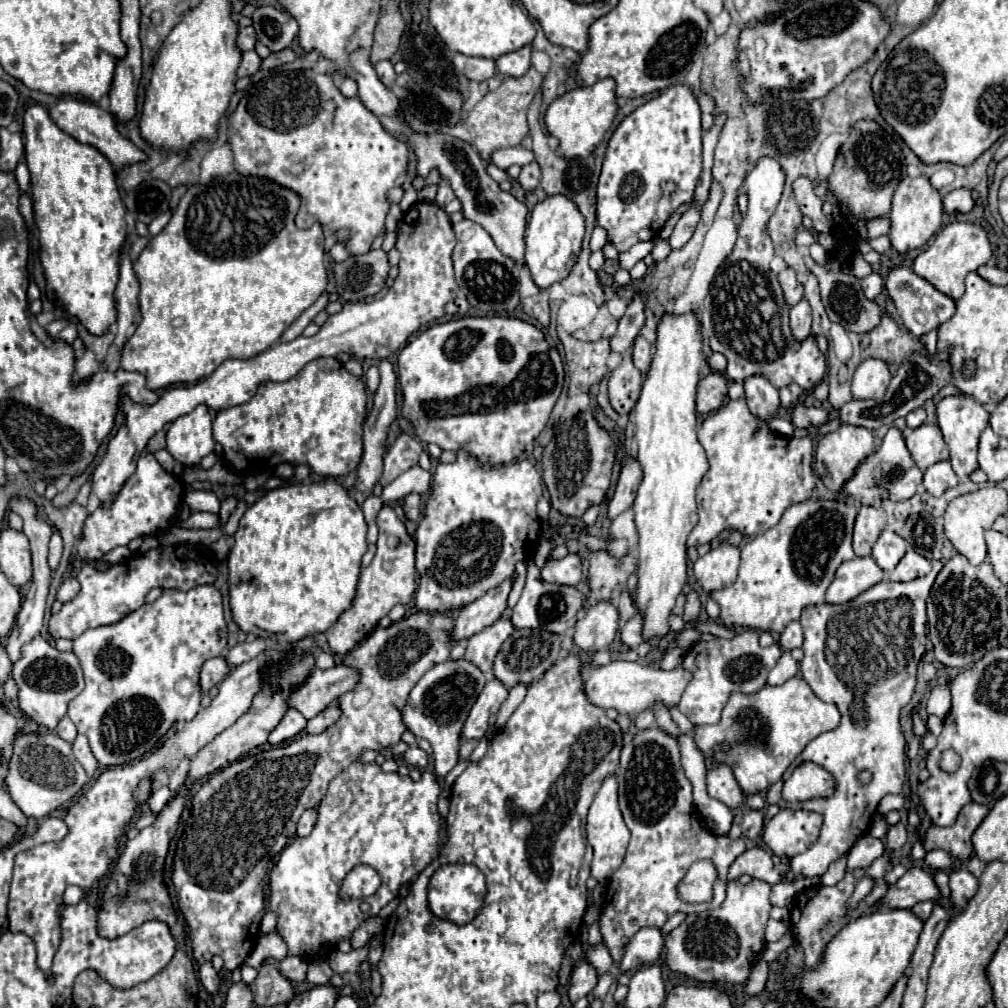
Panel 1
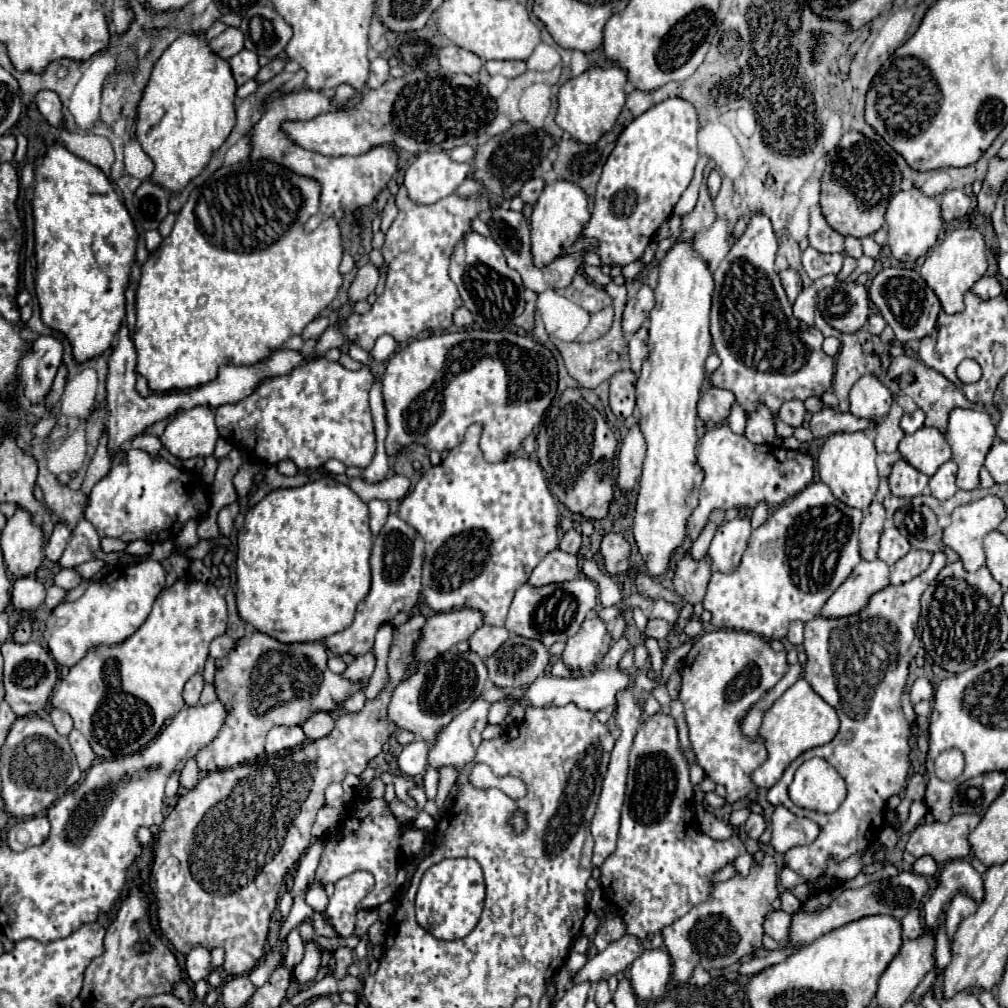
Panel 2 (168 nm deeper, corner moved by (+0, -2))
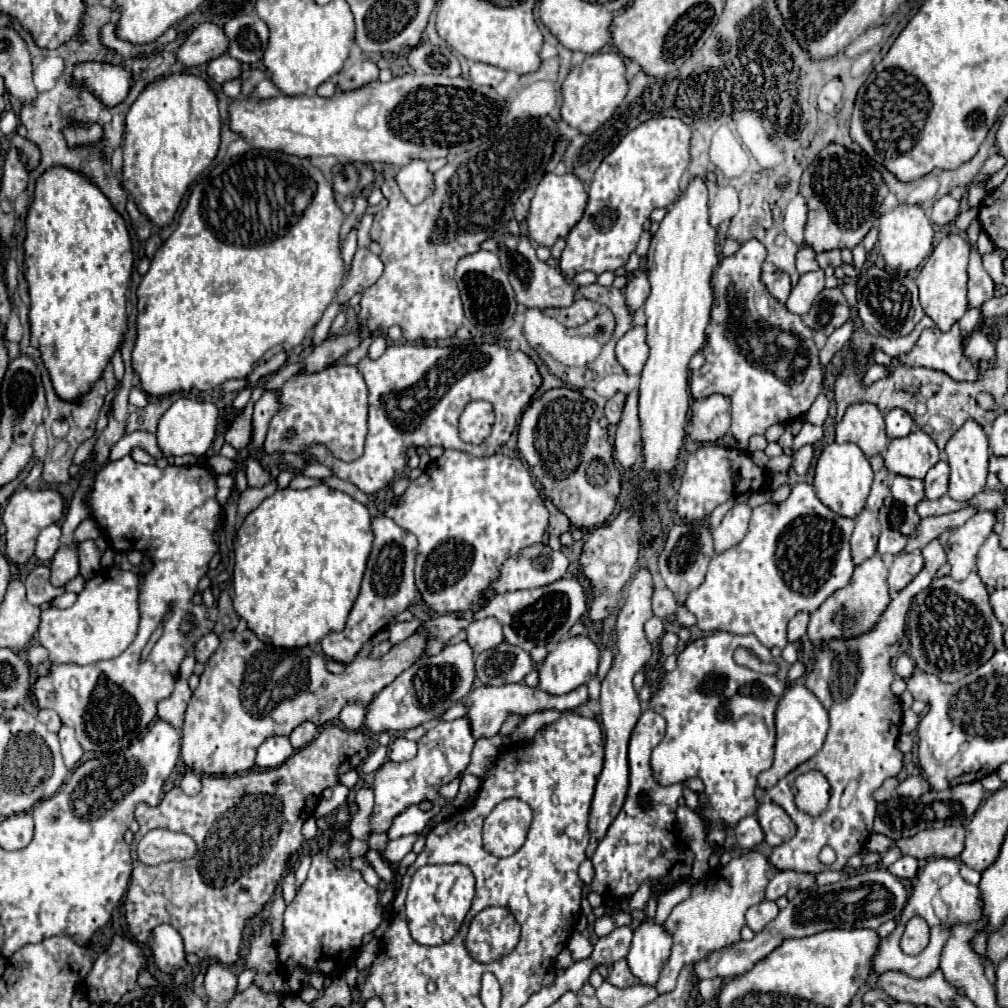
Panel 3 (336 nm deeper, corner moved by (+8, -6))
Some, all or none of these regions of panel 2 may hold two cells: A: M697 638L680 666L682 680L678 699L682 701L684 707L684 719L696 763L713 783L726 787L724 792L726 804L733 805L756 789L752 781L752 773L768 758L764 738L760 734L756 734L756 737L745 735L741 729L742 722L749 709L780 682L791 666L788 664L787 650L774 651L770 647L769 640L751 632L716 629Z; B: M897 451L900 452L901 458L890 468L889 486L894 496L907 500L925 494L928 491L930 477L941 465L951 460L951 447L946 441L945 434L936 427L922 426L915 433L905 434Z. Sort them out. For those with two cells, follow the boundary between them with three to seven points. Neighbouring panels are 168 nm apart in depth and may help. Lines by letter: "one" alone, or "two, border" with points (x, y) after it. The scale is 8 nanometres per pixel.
A: one
B: two, border (900, 458), (915, 468), (929, 477)

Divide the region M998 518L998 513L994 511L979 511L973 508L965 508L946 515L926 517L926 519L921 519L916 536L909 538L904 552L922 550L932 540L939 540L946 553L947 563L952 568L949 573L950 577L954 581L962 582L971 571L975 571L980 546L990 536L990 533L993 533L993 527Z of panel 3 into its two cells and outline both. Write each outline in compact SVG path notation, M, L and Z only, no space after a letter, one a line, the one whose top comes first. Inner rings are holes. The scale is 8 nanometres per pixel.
M965 508L946 515L921 519L920 525L916 530L916 536L909 538L904 552L922 550L922 548L928 546L928 543L932 542L932 540L938 540L938 537L944 534L944 531L963 525L966 520L972 518L972 515L975 514L976 510L973 508Z
M976 510L976 514L963 525L948 529L938 537L952 568L949 574L954 581L962 582L971 571L975 571L980 546L993 533L998 518L994 511Z

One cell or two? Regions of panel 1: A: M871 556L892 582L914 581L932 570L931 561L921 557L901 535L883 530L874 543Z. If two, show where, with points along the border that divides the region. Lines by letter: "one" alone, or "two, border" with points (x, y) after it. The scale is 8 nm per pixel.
A: two, border (909, 546), (899, 561), (887, 576)

